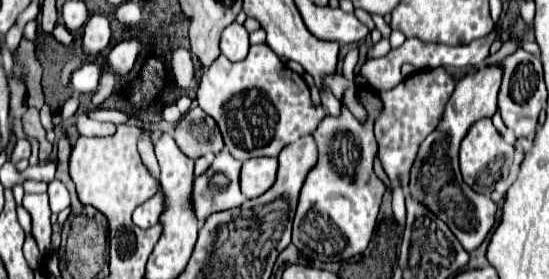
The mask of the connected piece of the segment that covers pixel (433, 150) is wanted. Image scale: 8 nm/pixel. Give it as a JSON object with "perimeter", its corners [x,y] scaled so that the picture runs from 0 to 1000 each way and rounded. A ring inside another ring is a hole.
{"perimeter":[[[907,229],[893,244],[874,244],[863,265],[842,280],[809,387],[809,416],[798,437],[798,459],[791,459],[791,473],[776,487],[776,502],[765,516],[761,559],[747,602],[747,703],[754,703],[754,717],[783,746],[783,760],[791,760],[805,796],[812,796],[849,903],[871,889],[900,810],[903,731],[889,703],[863,688],[849,652],[842,652],[834,602],[834,530],[860,444],[878,423],[896,423],[903,409],[903,337],[911,315],[911,287],[914,251]],[[761,674],[769,688],[761,688]]]}

